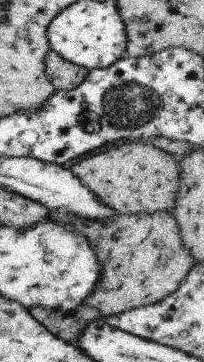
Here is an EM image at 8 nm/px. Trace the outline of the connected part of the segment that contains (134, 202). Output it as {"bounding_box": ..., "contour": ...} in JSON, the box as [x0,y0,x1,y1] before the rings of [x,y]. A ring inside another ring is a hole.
{"bounding_box":[70,142,180,216],"contour":[[[138,142],[113,147],[98,155],[85,156],[70,170],[103,204],[119,214],[144,216],[155,212],[174,211],[180,188],[180,158],[153,146]]]}

